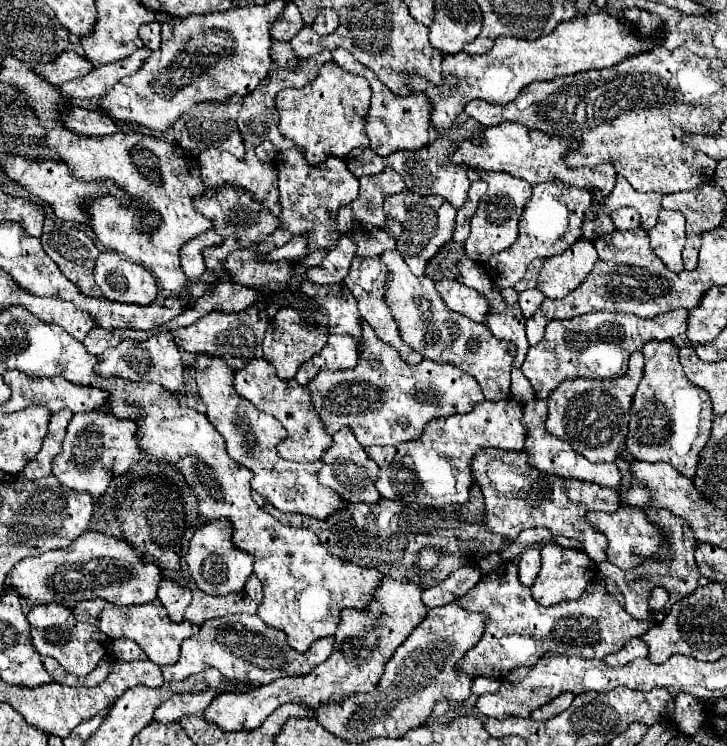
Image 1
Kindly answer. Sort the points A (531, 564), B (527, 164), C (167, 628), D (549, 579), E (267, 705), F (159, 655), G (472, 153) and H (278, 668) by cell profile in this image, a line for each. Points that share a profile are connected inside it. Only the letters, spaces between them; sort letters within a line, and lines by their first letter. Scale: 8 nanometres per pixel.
A
B G
C F
D
E
H

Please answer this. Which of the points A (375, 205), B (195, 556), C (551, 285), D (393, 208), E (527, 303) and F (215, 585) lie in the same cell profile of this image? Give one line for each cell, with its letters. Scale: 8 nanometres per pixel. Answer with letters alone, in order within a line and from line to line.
A
B F
C
D
E

